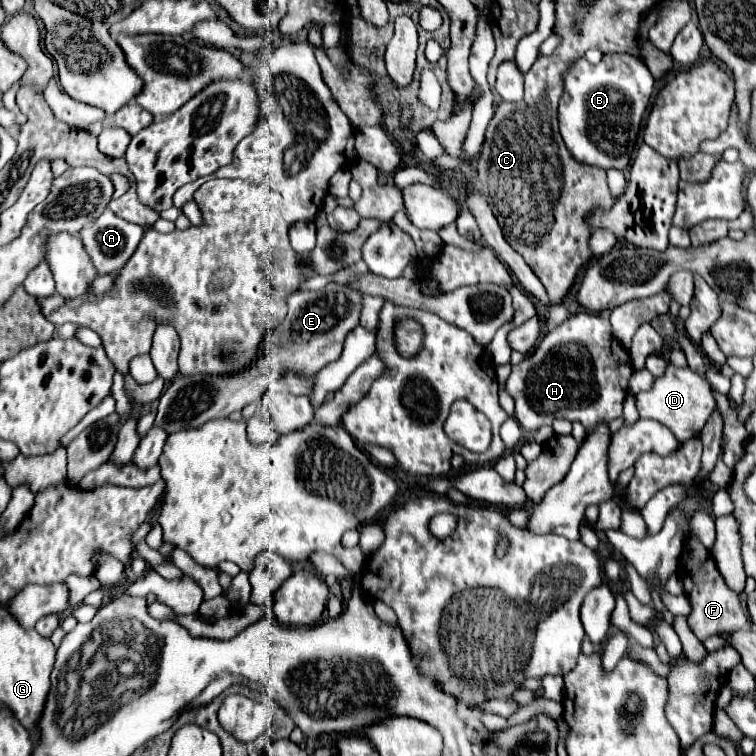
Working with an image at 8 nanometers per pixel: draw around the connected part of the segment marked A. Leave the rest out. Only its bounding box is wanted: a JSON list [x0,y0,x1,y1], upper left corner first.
[80,209,140,275]

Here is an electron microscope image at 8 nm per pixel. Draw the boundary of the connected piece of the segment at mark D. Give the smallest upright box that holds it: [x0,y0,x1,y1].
[636,365,716,443]

